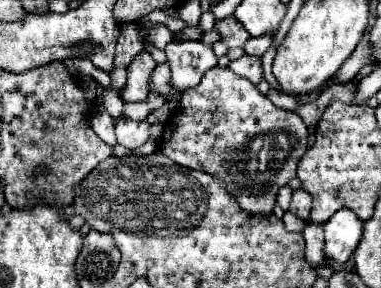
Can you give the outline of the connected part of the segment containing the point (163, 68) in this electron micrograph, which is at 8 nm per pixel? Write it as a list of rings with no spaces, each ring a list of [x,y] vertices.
[[[161,64],[153,70],[151,74],[151,82],[149,82],[149,88],[153,92],[161,92],[165,96],[169,96],[169,102],[179,102],[179,94],[175,94],[171,88],[169,88],[169,64]]]

